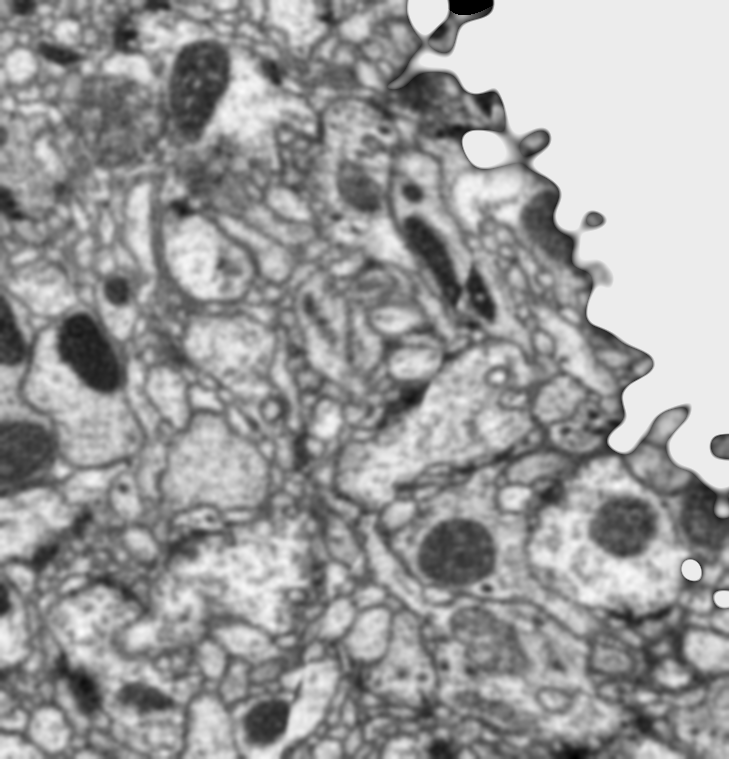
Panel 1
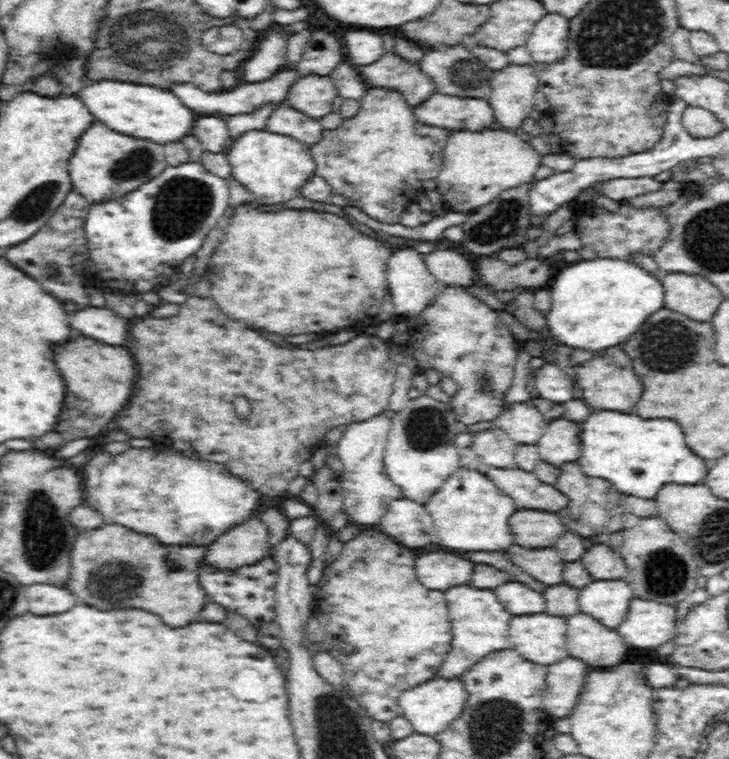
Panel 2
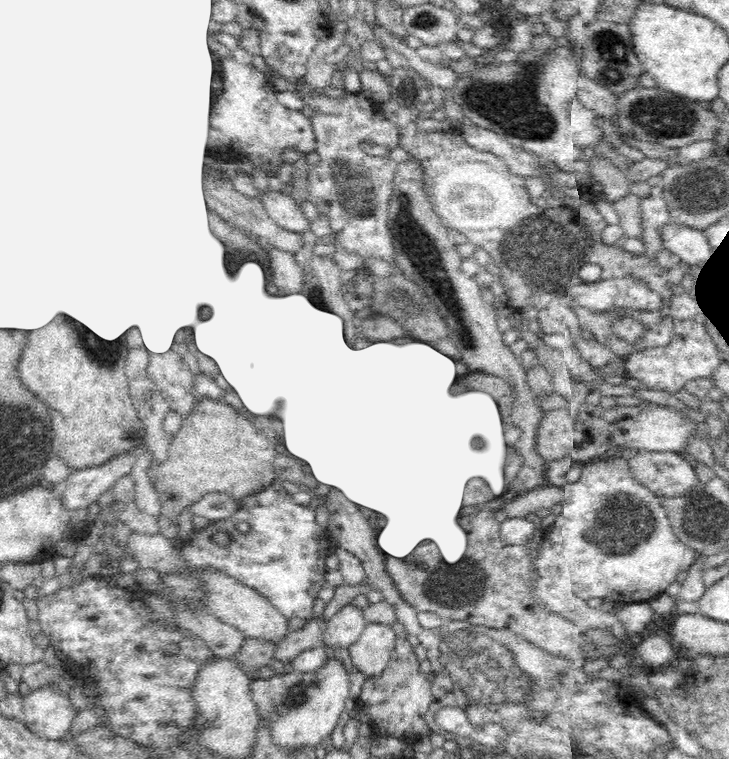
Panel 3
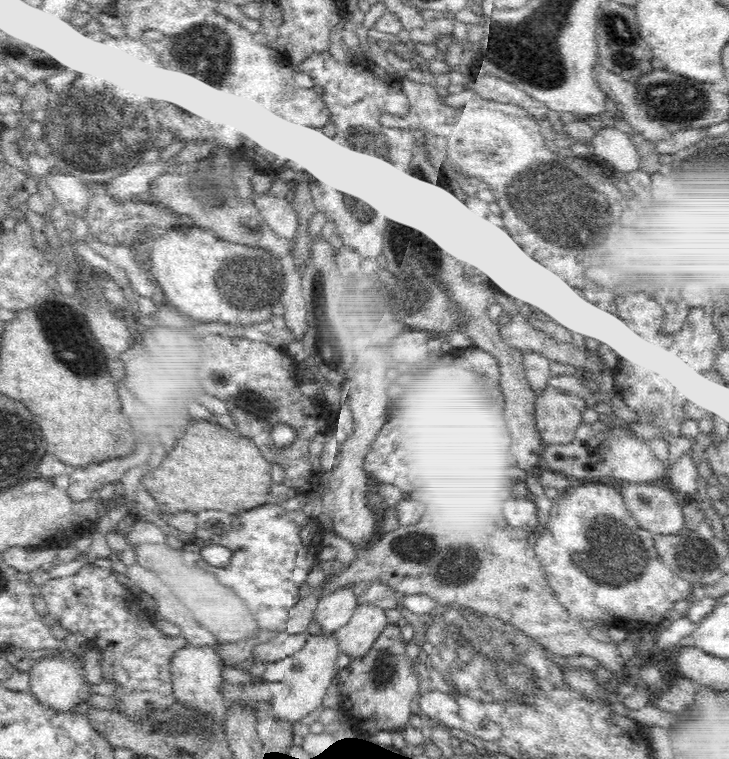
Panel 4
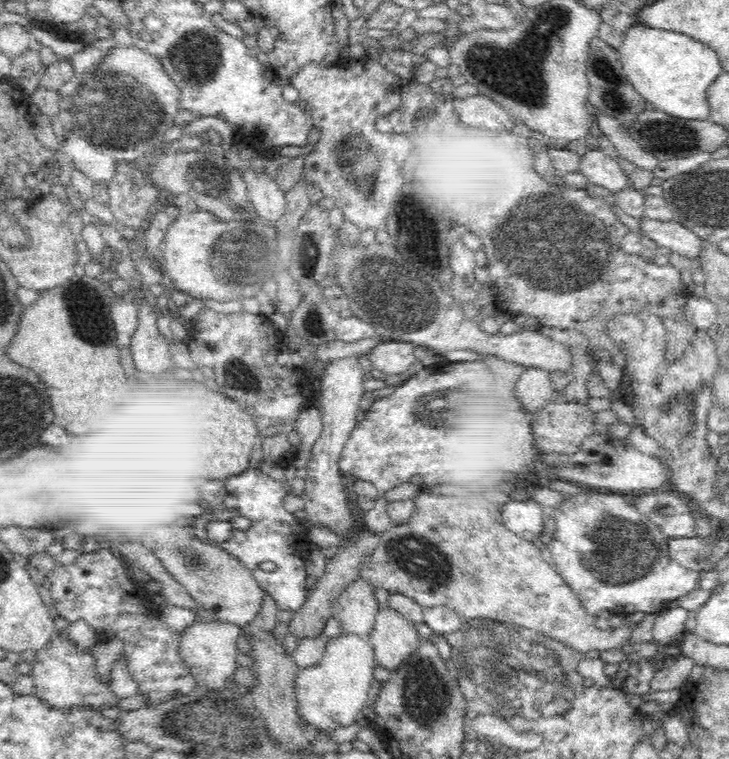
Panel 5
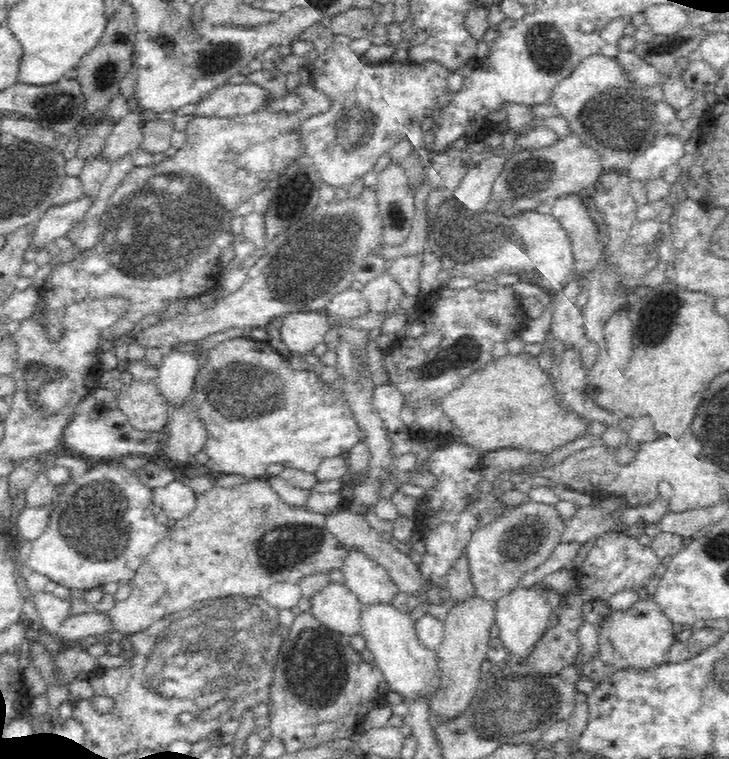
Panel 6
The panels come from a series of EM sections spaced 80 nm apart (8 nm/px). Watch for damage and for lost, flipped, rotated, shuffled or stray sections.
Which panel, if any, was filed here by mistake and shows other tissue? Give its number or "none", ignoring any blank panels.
2

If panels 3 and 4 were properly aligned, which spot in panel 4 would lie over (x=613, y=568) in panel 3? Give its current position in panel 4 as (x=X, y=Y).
(x=604, y=597)

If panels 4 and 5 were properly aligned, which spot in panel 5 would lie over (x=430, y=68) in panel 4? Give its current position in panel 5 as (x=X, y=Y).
(x=426, y=60)

